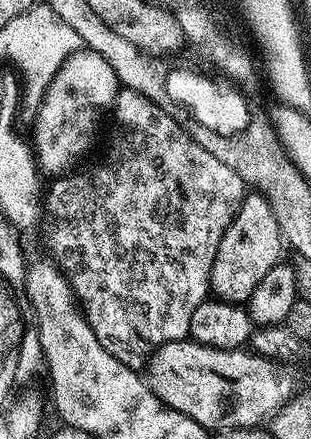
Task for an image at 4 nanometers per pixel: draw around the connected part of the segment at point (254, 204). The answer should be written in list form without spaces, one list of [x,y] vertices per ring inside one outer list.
[[[247,194],[220,241],[220,249],[216,249],[216,261],[210,274],[213,298],[223,299],[225,303],[245,304],[252,289],[260,285],[268,269],[275,267],[283,258],[282,247],[282,229],[272,205],[268,205],[268,201],[260,194]]]

